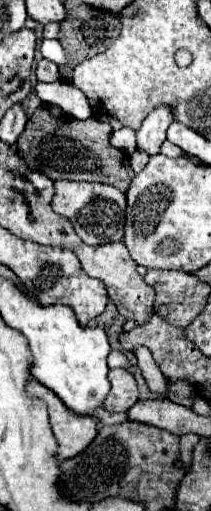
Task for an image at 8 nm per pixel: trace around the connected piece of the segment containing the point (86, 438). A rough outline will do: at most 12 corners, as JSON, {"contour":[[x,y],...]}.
{"contour":[[36,380],[28,394],[48,404],[58,460],[74,458],[98,434],[94,416],[72,414]]}

